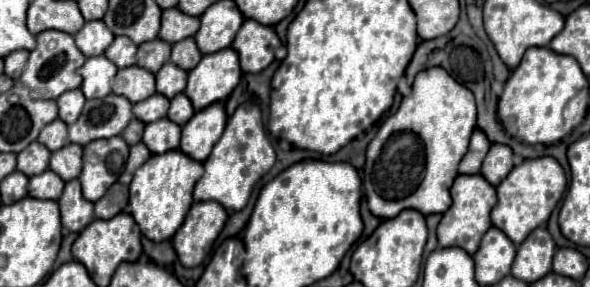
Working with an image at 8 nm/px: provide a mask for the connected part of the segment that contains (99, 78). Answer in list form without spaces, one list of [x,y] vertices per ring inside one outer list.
[[[87,58],[85,64],[81,66],[81,76],[83,76],[83,84],[81,90],[85,94],[85,98],[105,98],[107,94],[111,94],[111,80],[117,74],[117,66],[103,58]]]

